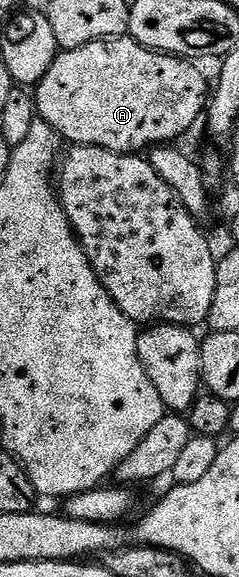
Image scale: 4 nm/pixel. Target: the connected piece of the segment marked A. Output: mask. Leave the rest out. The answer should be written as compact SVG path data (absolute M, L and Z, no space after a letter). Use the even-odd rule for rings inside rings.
M117 36L115 38L105 38L103 42L91 42L82 48L73 50L60 50L57 53L54 64L50 64L50 72L42 81L37 82L34 87L34 97L36 100L36 113L54 132L58 132L65 143L78 146L97 146L106 148L115 154L135 154L147 152L153 146L163 146L175 143L176 138L180 138L196 121L201 121L202 115L206 110L206 99L210 94L210 82L204 79L204 74L199 70L199 65L193 64L187 58L178 58L175 54L162 54L158 50L151 50L142 44L138 44L134 39L127 36Z

